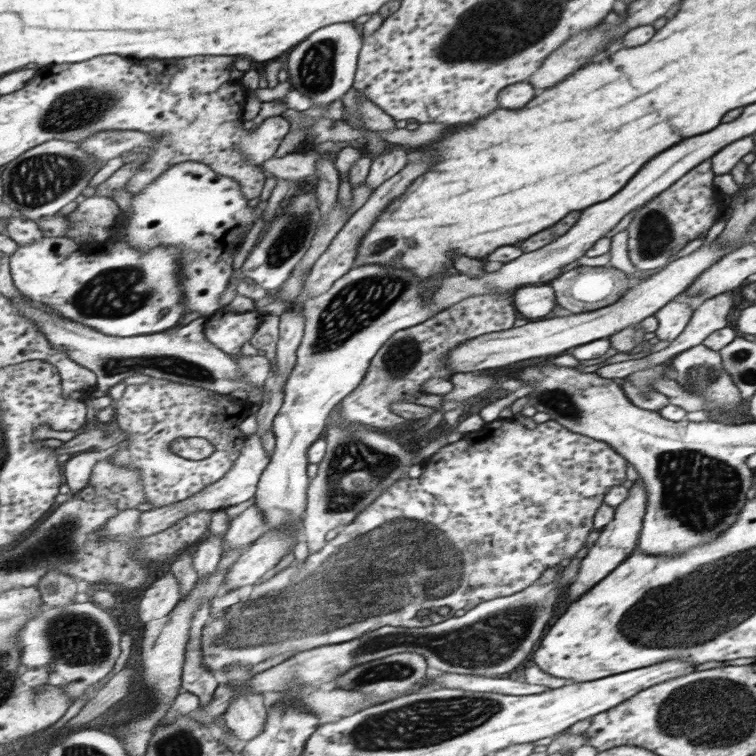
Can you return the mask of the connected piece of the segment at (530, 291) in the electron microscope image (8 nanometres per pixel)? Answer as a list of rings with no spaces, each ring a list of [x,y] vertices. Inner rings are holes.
[[[533,284],[514,289],[509,299],[523,318],[537,320],[553,308],[555,295],[548,284]]]

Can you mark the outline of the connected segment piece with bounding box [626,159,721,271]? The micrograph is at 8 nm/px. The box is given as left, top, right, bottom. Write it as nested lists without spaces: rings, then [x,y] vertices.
[[[708,159],[637,209],[626,228],[627,258],[631,264],[641,271],[665,266],[689,240],[705,235],[711,228],[721,214],[721,210],[711,210],[713,202],[713,171]]]

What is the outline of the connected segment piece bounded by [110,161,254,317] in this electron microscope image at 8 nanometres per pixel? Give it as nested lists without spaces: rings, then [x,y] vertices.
[[[185,161],[171,166],[158,180],[147,185],[147,189],[133,195],[131,208],[127,213],[121,212],[115,225],[117,231],[110,241],[126,241],[143,252],[153,250],[157,246],[177,248],[179,254],[183,254],[183,306],[186,307],[183,314],[197,312],[200,317],[208,317],[217,313],[222,308],[219,306],[219,296],[227,288],[229,276],[233,272],[233,254],[243,242],[243,236],[247,234],[253,222],[254,207],[243,197],[242,187],[235,179],[219,176],[205,163]]]

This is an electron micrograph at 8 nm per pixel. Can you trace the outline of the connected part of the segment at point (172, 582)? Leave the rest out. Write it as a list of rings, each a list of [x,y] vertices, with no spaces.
[[[168,571],[142,593],[138,616],[143,623],[165,618],[179,600],[179,584]]]

